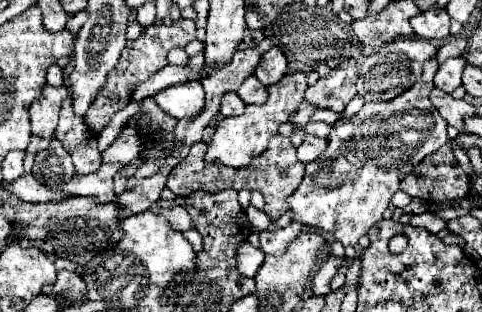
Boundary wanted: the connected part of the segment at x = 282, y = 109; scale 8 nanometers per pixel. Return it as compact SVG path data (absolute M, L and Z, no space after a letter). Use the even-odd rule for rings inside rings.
M296 71L288 73L282 81L268 87L268 101L262 105L248 105L244 115L238 117L226 117L218 123L216 133L208 141L206 151L206 163L212 165L228 165L228 167L248 167L258 155L264 153L268 147L268 141L272 135L278 133L278 127L282 123L288 123L290 115L298 111L298 105L304 101L306 91L306 75Z

